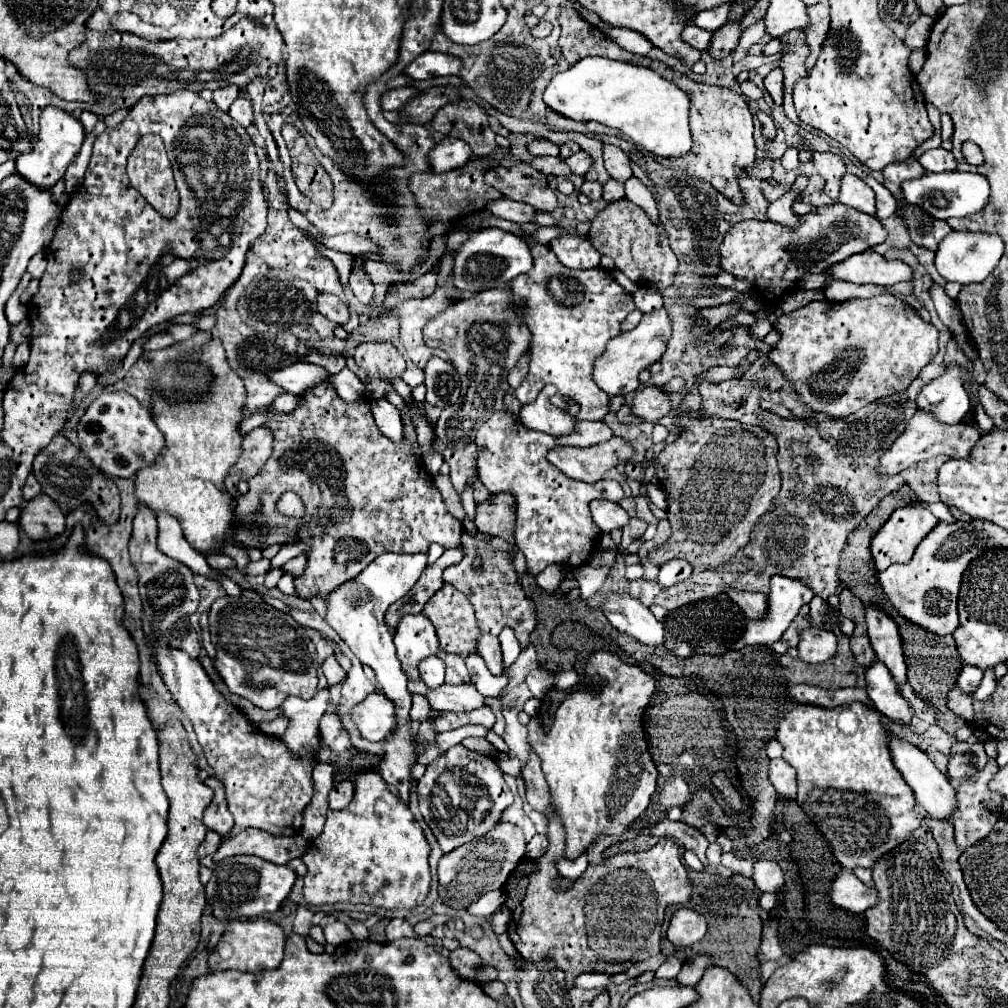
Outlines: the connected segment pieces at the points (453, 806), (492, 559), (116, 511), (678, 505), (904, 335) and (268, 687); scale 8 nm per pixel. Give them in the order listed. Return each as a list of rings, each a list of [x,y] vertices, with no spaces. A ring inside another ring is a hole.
[[[462,743],[450,747],[428,765],[424,777],[418,781],[418,797],[420,813],[444,853],[488,833],[514,801],[496,759],[470,751]]]
[[[462,531],[462,545],[464,545],[464,559],[458,565],[450,565],[444,571],[444,581],[454,585],[458,591],[462,591],[474,611],[476,611],[476,621],[482,633],[490,633],[490,635],[500,635],[504,625],[510,625],[516,631],[516,637],[520,641],[520,645],[528,645],[528,635],[532,633],[534,625],[536,625],[536,615],[534,615],[534,603],[524,595],[524,589],[520,583],[516,583],[516,571],[512,565],[512,557],[506,553],[494,553],[484,539],[476,539],[470,537],[466,531]],[[474,555],[482,557],[482,569],[484,573],[478,575],[472,569],[472,559]]]
[[[56,435],[38,455],[34,461],[34,475],[38,479],[38,483],[42,485],[42,493],[50,495],[64,513],[72,511],[76,507],[76,503],[80,501],[90,501],[100,519],[108,525],[118,521],[120,515],[120,495],[118,489],[114,485],[112,479],[106,479],[94,465],[92,461],[88,461],[88,457],[74,447],[64,435]]]
[[[684,419],[682,437],[664,447],[656,457],[656,477],[660,487],[668,497],[668,521],[672,525],[670,539],[652,549],[648,561],[654,565],[664,565],[670,559],[686,559],[694,573],[706,569],[718,569],[726,565],[740,547],[750,543],[750,533],[756,521],[772,507],[772,501],[780,493],[780,469],[776,463],[776,437],[772,433],[750,433],[740,427],[732,427],[724,419]]]
[[[880,295],[880,297],[870,297],[870,299],[848,299],[842,303],[830,303],[830,301],[812,301],[792,313],[786,313],[778,319],[776,329],[782,333],[782,341],[770,351],[770,361],[774,365],[778,365],[782,369],[782,373],[794,383],[796,391],[800,393],[800,403],[808,405],[812,411],[818,413],[828,413],[832,419],[840,419],[840,417],[848,417],[852,413],[856,413],[858,409],[866,407],[868,403],[880,399],[880,397],[888,397],[894,393],[902,393],[908,389],[908,385],[918,377],[920,369],[924,365],[928,365],[932,361],[932,357],[938,353],[938,329],[932,323],[926,323],[920,319],[920,315],[916,313],[916,309],[912,309],[906,301],[902,301],[900,297],[894,295]]]
[[[240,595],[216,599],[208,619],[216,649],[216,669],[232,693],[252,701],[260,709],[276,709],[290,695],[302,699],[314,697],[318,683],[316,649],[306,629],[288,613]]]

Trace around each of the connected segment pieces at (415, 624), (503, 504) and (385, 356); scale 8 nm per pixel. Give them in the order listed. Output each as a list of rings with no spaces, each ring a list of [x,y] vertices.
[[[404,615],[400,623],[396,625],[394,635],[396,655],[402,663],[402,669],[408,677],[408,681],[418,681],[420,671],[418,665],[424,661],[424,657],[438,655],[438,637],[436,631],[426,615]]]
[[[494,495],[482,505],[476,507],[476,527],[482,533],[498,535],[506,541],[512,541],[512,525],[514,525],[514,499],[512,495]]]
[[[362,343],[356,347],[352,357],[368,375],[366,395],[370,399],[380,399],[394,391],[388,377],[402,377],[406,371],[404,357],[390,343]]]

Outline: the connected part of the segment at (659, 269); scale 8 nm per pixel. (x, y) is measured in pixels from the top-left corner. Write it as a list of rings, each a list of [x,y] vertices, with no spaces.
[[[620,199],[610,203],[606,209],[596,213],[596,217],[590,221],[588,231],[594,249],[600,255],[608,255],[614,259],[616,267],[634,283],[646,283],[648,287],[656,287],[656,291],[672,287],[676,275],[678,275],[678,257],[674,255],[668,233],[664,223],[654,223],[646,211],[638,205],[634,205],[628,199]]]

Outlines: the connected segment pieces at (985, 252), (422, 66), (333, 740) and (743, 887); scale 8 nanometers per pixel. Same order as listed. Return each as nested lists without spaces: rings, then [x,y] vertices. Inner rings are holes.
[[[950,231],[948,237],[944,237],[944,241],[938,245],[938,251],[936,251],[936,269],[938,269],[938,273],[946,281],[956,281],[960,285],[980,283],[998,265],[1000,257],[1002,257],[1002,251],[1004,251],[1004,243],[1002,243],[1002,239],[998,235]]]
[[[426,51],[408,65],[406,75],[420,81],[420,79],[434,79],[440,75],[456,75],[458,71],[460,71],[460,61],[448,57],[448,53]]]
[[[328,703],[328,709],[320,719],[320,735],[332,751],[342,753],[350,745],[350,735],[342,727],[342,721],[336,709],[338,709],[338,703]]]
[[[690,867],[686,869],[688,869],[688,879],[694,885],[694,891],[692,891],[692,899],[680,907],[690,907],[702,913],[708,921],[706,937],[686,949],[686,959],[698,953],[708,953],[716,957],[716,965],[728,967],[730,971],[740,971],[746,989],[750,991],[752,999],[758,1003],[762,991],[760,969],[758,969],[760,963],[756,961],[756,949],[760,945],[760,935],[762,935],[762,919],[758,915],[760,889],[756,889],[752,877],[744,877],[744,875],[722,877],[712,873],[698,873]]]

